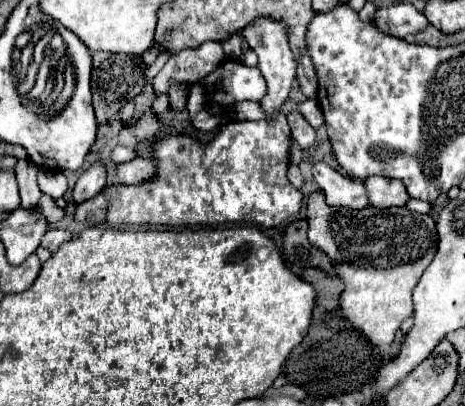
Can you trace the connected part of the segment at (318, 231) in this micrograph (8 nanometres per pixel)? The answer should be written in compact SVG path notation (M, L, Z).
M312 192L308 198L308 238L310 244L324 250L332 264L338 270L338 276L344 280L346 288L340 296L342 310L346 312L346 318L362 330L368 340L376 346L392 344L400 324L406 320L406 316L414 314L412 306L412 290L418 284L424 268L432 262L436 248L438 248L438 232L436 222L430 214L418 214L402 208L366 208L366 210L344 210L344 208L332 208L326 204L322 192Z

